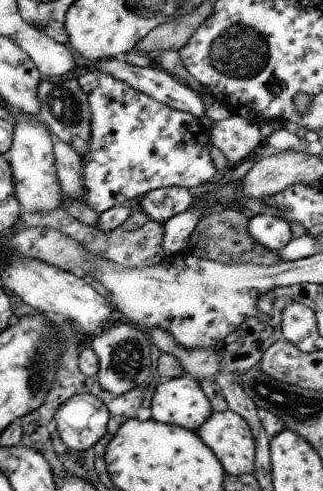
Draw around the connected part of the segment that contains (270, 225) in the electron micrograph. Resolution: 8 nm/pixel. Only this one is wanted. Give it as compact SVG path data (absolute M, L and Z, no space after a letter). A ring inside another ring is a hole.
M255 215L247 225L249 235L263 248L280 251L292 241L290 223L273 215Z

